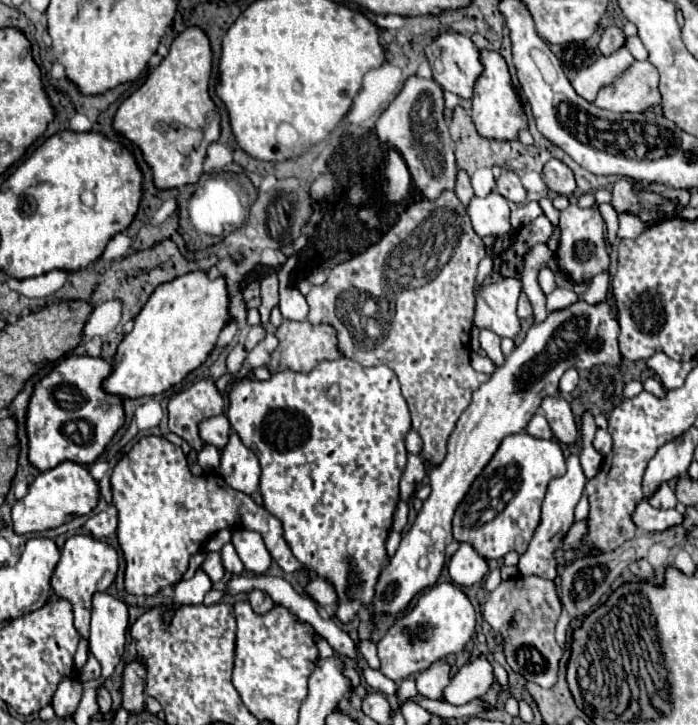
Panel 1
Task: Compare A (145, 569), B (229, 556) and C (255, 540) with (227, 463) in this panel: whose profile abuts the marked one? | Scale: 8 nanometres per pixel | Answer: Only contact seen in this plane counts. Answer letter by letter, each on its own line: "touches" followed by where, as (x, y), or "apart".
A: touches (232, 486)
B: apart
C: apart

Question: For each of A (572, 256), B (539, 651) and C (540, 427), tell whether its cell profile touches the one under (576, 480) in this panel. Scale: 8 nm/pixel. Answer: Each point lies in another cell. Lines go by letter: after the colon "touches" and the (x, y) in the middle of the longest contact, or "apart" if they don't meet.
A: apart
B: touches (530, 575)
C: apart

